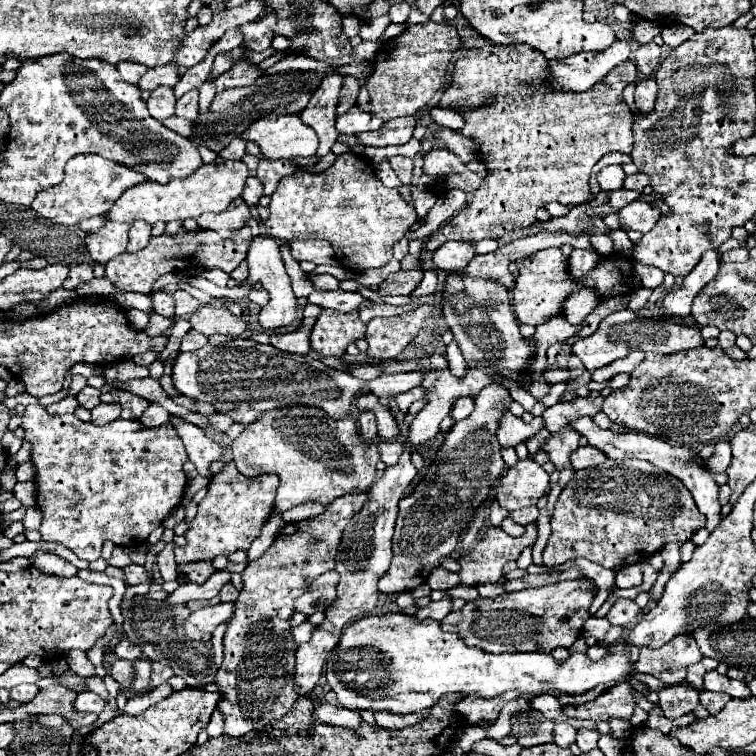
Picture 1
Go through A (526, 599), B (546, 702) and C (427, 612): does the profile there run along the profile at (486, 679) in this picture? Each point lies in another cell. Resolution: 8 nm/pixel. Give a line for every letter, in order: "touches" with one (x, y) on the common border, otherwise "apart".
A: touches (483, 650)
B: touches (543, 693)
C: touches (425, 620)

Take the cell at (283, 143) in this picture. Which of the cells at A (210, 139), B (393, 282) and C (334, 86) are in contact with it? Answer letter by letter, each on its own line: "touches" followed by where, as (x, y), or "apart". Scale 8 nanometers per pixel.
A: touches (266, 115)
B: apart
C: touches (313, 131)

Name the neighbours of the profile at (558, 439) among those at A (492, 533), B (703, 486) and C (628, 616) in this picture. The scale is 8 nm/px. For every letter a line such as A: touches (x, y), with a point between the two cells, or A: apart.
A: apart
B: touches (575, 430)
C: apart

